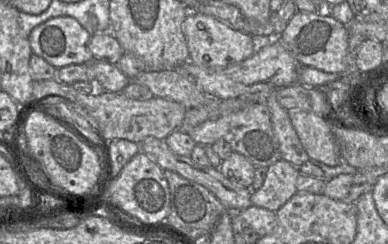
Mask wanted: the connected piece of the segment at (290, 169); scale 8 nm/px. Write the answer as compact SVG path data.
M283 159L270 165L267 167L267 174L263 185L257 190L251 189L251 205L276 212L295 193L297 193L297 179L300 174L298 167L295 167L290 162Z

